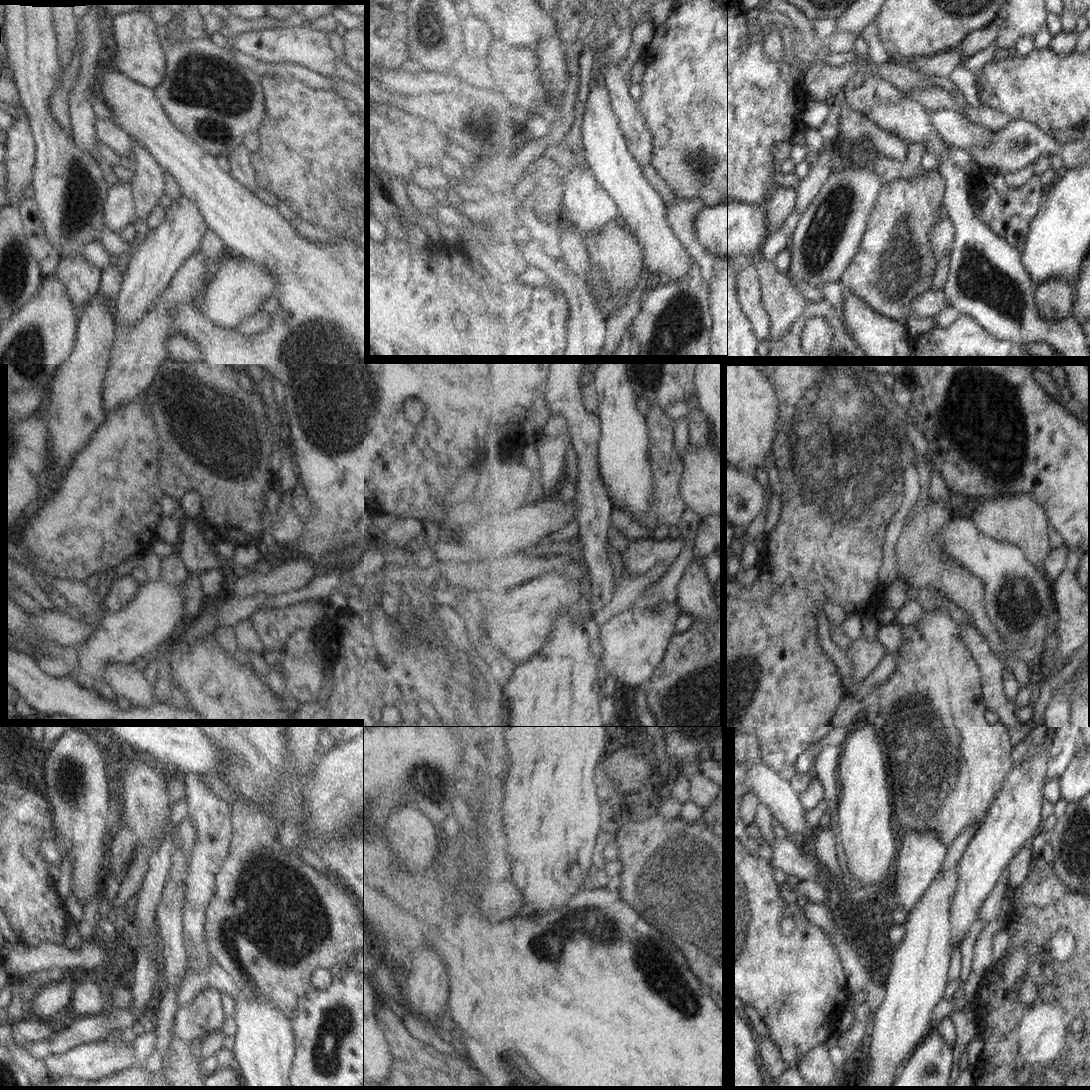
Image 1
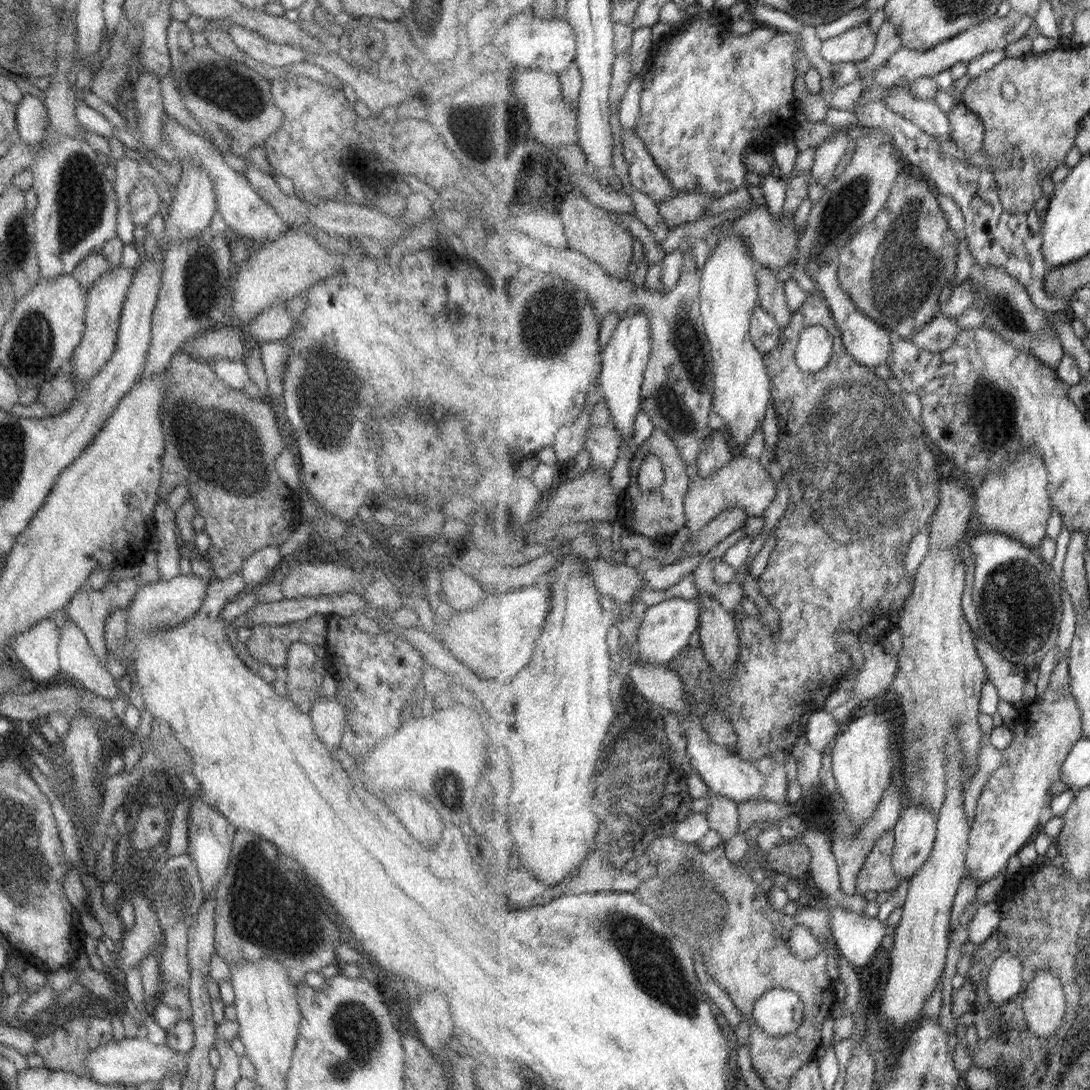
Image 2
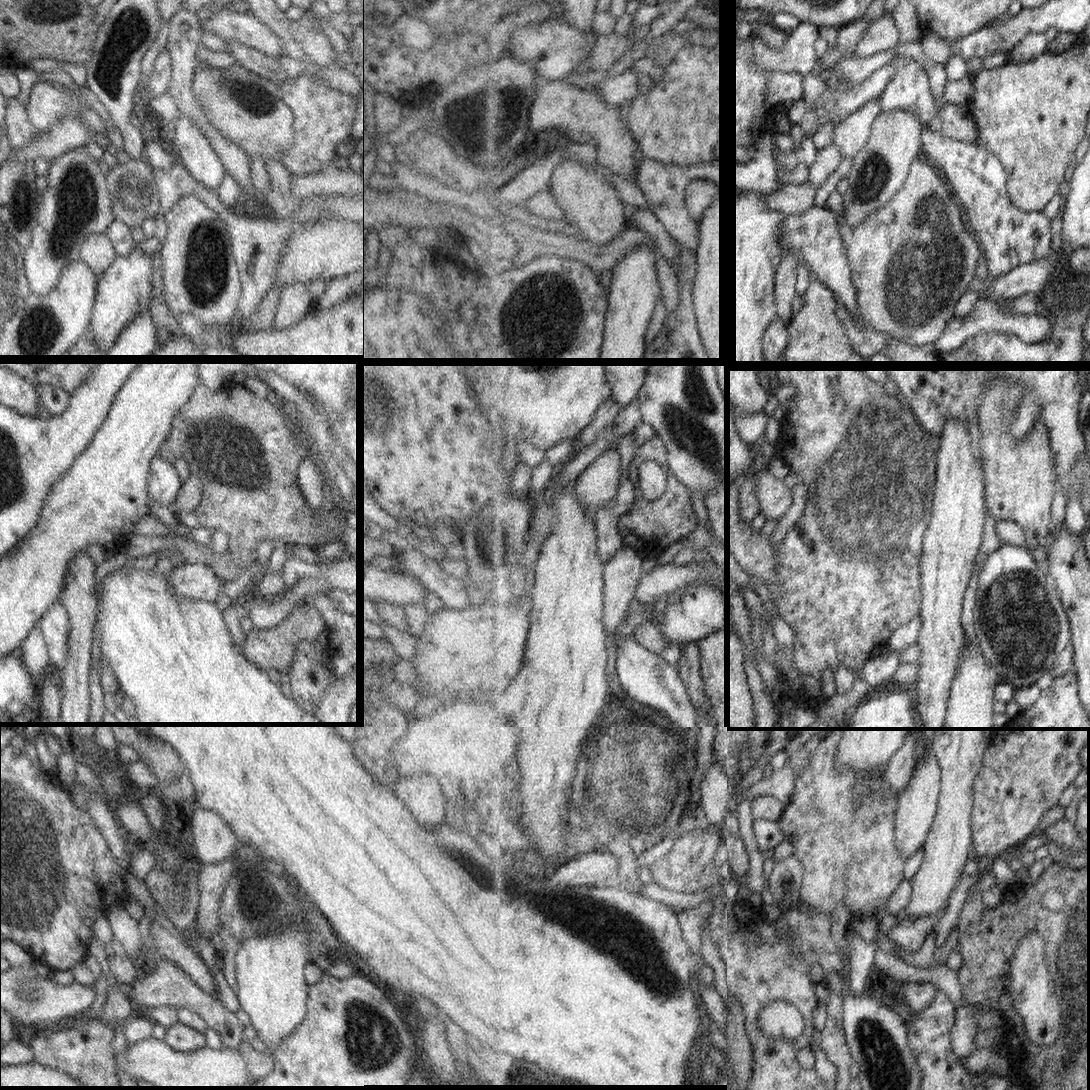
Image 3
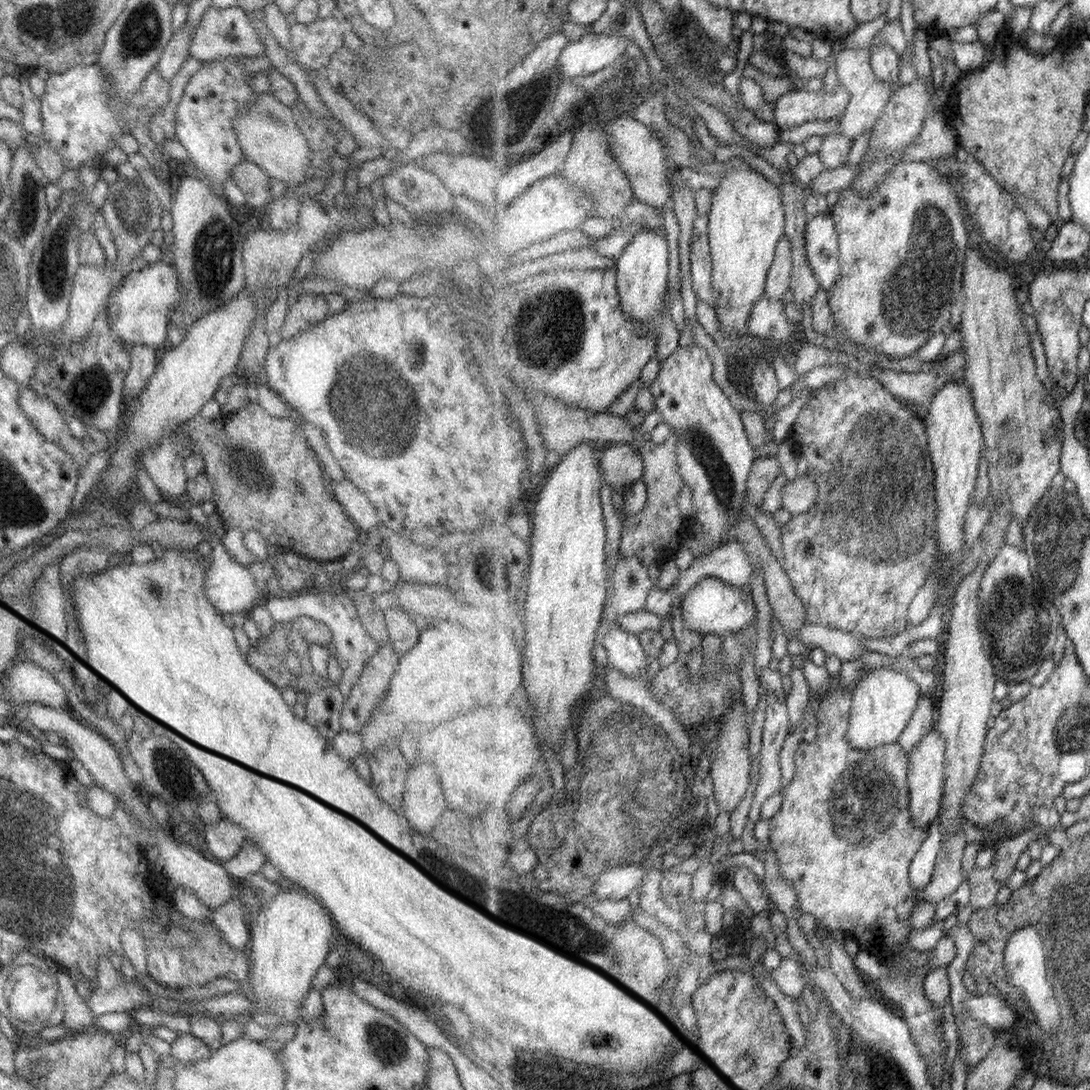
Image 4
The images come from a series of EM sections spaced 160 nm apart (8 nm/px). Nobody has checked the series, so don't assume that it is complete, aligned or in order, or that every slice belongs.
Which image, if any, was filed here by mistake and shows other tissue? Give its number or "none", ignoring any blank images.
none

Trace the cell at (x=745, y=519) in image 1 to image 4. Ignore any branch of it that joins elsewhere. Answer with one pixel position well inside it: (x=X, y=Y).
(x=802, y=494)

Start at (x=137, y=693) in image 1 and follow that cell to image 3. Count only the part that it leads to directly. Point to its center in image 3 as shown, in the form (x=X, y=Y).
(x=53, y=626)

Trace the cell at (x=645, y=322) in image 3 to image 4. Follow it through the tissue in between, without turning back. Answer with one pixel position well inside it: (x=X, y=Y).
(x=643, y=272)

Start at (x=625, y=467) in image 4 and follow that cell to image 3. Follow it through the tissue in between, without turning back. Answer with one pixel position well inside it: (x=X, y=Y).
(x=600, y=484)

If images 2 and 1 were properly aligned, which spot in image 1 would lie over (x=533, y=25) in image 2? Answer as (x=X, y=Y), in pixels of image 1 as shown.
(x=539, y=17)

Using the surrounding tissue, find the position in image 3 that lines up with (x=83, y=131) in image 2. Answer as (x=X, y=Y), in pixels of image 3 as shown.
(x=82, y=123)

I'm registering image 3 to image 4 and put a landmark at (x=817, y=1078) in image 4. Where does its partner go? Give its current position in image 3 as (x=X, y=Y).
(x=819, y=1073)

